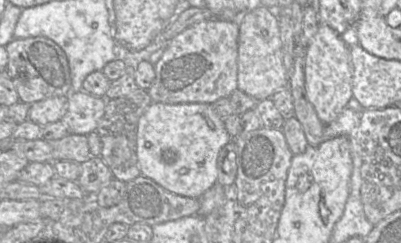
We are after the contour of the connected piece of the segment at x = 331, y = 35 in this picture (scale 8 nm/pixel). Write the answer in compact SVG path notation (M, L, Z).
M320 23L305 50L305 88L320 121L327 125L347 107L352 94L352 66L349 46L329 26Z

